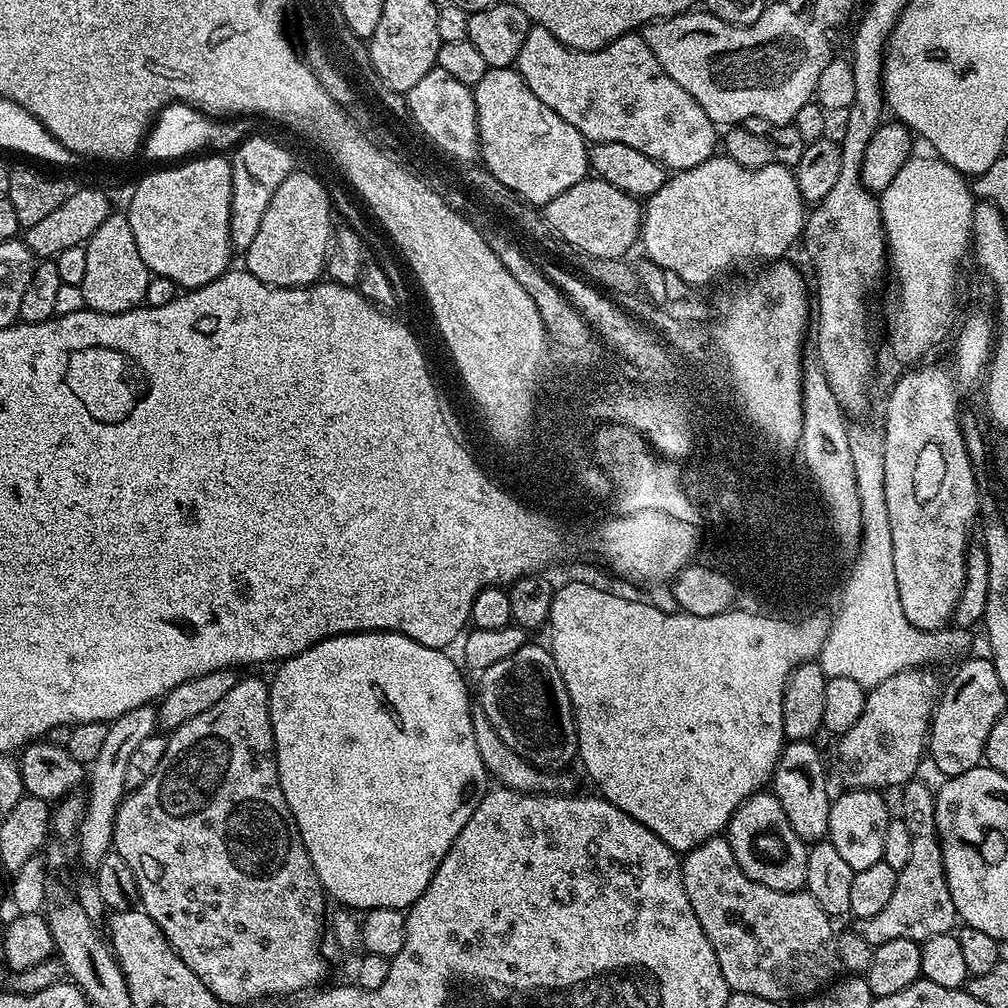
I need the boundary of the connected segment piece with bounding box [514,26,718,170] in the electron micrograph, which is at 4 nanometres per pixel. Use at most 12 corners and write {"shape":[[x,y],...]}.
{"shape":[[532,26],[514,67],[592,144],[668,170],[717,125],[643,35],[593,52]]}

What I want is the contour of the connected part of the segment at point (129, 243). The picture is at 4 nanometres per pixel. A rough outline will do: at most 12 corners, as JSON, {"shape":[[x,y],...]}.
{"shape":[[123,211],[94,230],[80,289],[85,309],[145,303],[150,273]]}

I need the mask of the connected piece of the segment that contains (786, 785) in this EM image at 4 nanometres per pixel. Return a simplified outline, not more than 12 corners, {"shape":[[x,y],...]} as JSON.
{"shape":[[812,740],[785,743],[770,781],[794,834],[827,837],[833,797]]}

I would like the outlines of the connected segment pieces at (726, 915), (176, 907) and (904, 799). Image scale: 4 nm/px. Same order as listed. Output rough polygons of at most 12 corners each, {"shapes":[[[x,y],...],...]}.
{"shapes":[[[723,835],[683,853],[732,992],[796,1002],[837,979],[833,917],[754,882]],[[237,679],[116,808],[221,1005],[325,983],[326,893]],[[933,785],[899,789],[910,862],[874,918],[873,946],[923,942],[958,924],[934,822]]]}

